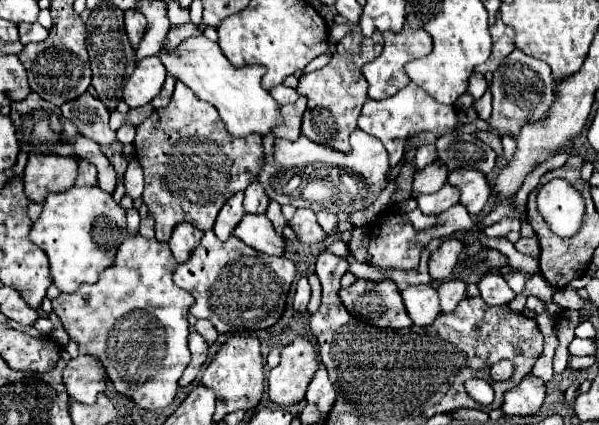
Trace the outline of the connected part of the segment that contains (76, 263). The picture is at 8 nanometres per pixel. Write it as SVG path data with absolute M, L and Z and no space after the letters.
M72 186L68 192L48 194L40 218L32 224L30 240L50 258L54 286L74 294L80 284L92 284L112 266L116 250L126 238L126 212L98 186Z

